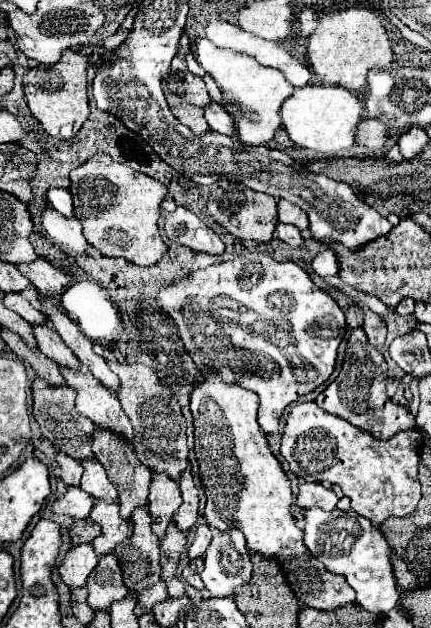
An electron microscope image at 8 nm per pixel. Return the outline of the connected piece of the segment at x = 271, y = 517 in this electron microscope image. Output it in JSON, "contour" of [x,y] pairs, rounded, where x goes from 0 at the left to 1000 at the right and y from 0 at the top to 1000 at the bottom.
{"contour":[[[480,583],[462,589],[476,605],[443,624],[443,656],[452,669],[462,761],[480,790],[480,834],[508,847],[522,847],[536,834],[541,841],[550,838],[550,844],[568,850],[573,873],[587,882],[606,882],[615,892],[643,892],[698,965],[777,975],[824,959],[824,939],[796,917],[754,908],[703,863],[703,847],[675,818],[675,768],[596,675],[596,631],[550,611],[522,611],[508,596]]]}

